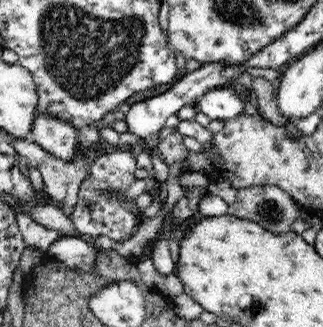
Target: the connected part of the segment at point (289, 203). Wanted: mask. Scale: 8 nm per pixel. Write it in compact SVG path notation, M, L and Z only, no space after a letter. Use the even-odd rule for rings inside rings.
M274 185L243 188L231 206L231 214L259 223L276 235L291 231L289 227L300 218L300 211L295 200Z

